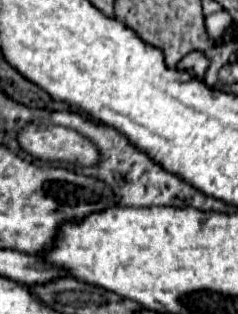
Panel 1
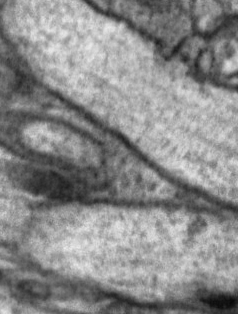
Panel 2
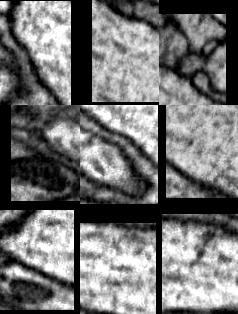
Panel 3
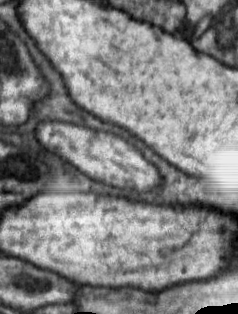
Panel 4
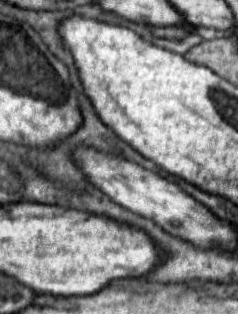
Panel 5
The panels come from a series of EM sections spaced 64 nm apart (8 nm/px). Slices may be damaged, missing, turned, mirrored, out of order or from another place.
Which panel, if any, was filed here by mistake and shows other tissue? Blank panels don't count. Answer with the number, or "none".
none

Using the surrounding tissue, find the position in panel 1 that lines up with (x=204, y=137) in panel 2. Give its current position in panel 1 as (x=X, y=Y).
(x=212, y=143)

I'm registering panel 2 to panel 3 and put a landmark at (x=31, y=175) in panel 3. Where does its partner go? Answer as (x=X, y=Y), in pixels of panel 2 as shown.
(x=13, y=178)

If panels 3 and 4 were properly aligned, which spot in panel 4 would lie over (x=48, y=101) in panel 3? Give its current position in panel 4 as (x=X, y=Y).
(x=49, y=88)

